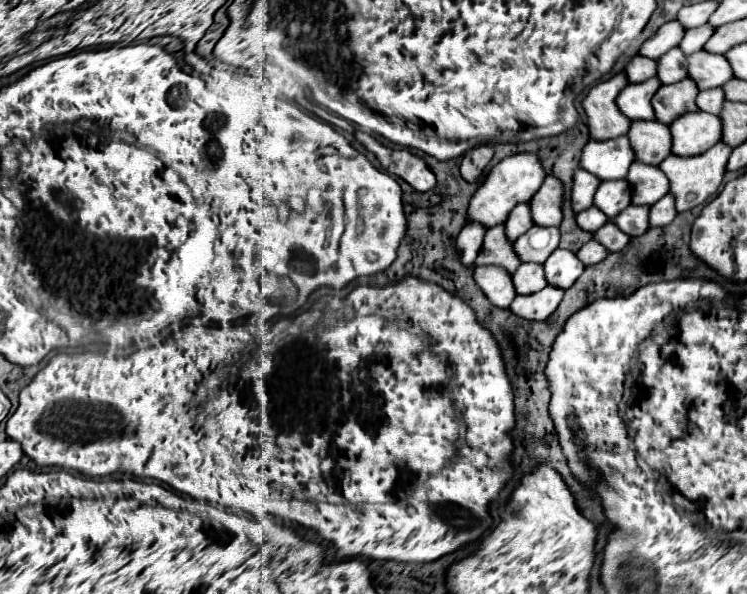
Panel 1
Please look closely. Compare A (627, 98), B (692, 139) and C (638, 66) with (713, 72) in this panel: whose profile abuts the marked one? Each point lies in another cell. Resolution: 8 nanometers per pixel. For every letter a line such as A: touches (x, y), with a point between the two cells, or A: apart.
A: apart
B: apart
C: apart

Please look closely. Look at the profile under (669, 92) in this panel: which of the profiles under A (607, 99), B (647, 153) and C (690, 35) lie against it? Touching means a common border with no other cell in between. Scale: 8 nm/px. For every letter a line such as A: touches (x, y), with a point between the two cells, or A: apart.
A: apart
B: touches (661, 122)
C: apart

